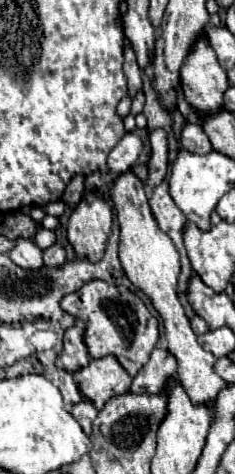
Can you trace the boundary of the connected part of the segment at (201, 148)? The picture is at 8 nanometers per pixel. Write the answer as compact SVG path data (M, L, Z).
M195 121L187 123L183 133L181 133L181 147L185 151L195 151L195 153L207 153L207 151L213 151L211 149L211 143L203 131L203 127Z

